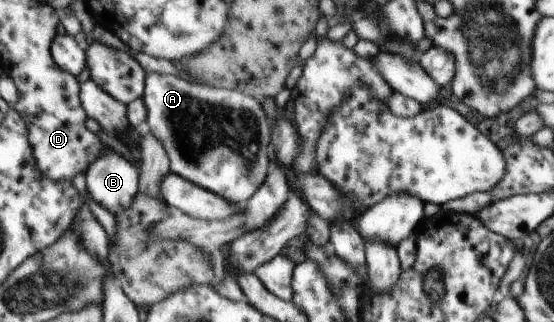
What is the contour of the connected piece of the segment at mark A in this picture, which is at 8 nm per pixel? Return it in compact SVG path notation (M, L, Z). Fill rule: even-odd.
M144 70L144 128L168 157L169 172L232 201L245 203L263 185L270 158L271 127L259 100L238 89L207 87Z

